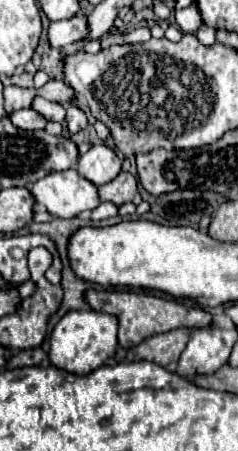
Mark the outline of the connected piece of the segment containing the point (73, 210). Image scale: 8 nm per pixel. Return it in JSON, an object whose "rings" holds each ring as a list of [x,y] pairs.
{"rings":[[[74,168],[68,172],[52,172],[32,186],[36,202],[44,204],[58,218],[74,218],[100,204],[98,188],[80,176]]]}

